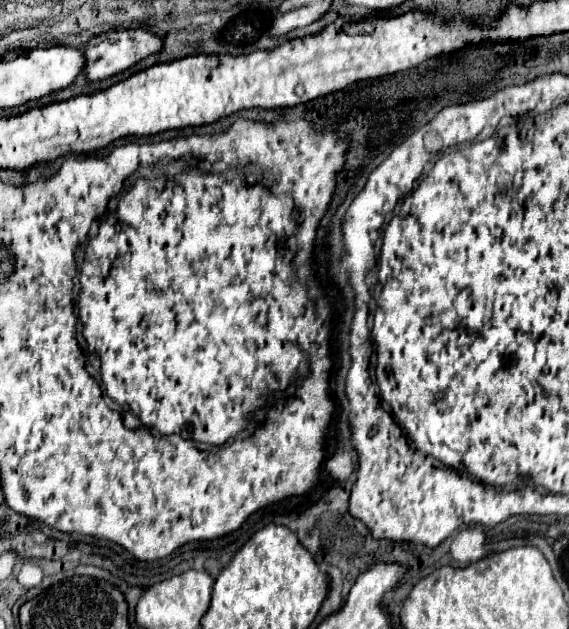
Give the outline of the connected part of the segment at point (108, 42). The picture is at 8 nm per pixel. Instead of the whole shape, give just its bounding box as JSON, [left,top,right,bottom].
[82,30,162,82]

